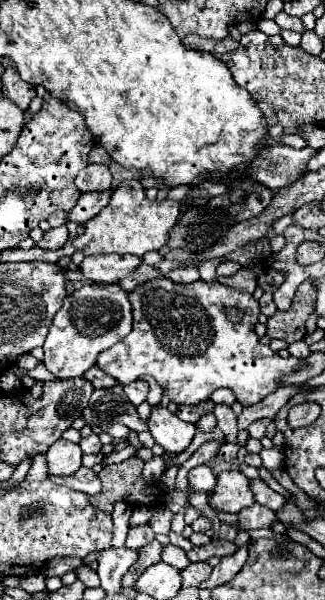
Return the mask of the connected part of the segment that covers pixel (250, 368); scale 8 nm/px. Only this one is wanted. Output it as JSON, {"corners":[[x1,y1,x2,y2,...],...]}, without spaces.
{"corners":[[155,278,137,286,129,300,133,304,133,330,117,346,101,352,97,366,109,376,117,378,119,384,129,384,137,378,151,376,157,380,161,390,175,404,197,404,205,402,217,388,229,388,243,406,253,406,261,402,267,394,281,386,281,378,297,372,305,366,303,358,281,358,267,344,261,344,255,334,255,324,259,318,259,302,247,294,227,288,219,282,207,284,203,280,193,284,175,284,169,278]]}

